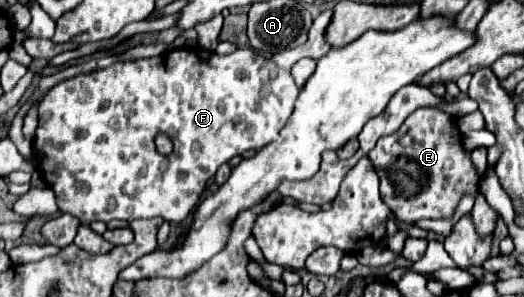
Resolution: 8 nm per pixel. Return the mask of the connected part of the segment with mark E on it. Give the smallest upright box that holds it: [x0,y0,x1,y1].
[369,109,497,233]

